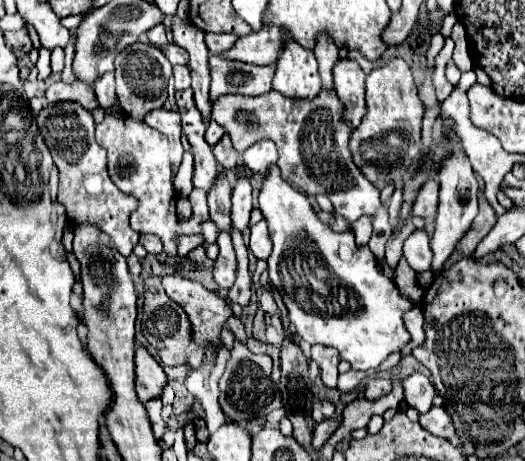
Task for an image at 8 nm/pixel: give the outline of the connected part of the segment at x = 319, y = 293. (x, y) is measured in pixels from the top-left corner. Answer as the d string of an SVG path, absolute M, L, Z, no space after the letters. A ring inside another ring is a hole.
M278 166L266 174L258 202L268 222L272 240L268 274L272 284L282 294L282 300L290 314L290 324L302 340L308 344L334 346L340 358L350 362L354 370L378 368L390 354L400 352L410 342L410 336L412 342L400 352L402 356L410 354L412 346L424 340L422 308L416 306L416 302L410 298L402 296L394 280L378 272L376 256L368 246L358 246L352 232L338 234L322 224L316 218L308 198L280 178ZM310 256L316 256L314 260L318 262L322 260L326 270L316 270L312 264L310 270L314 280L296 286L296 294L286 292L280 270L294 270L296 258L302 258L306 262ZM414 306L416 310L412 310ZM408 310L410 314L406 316L404 326L404 314Z

